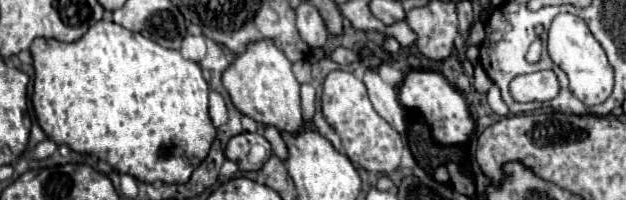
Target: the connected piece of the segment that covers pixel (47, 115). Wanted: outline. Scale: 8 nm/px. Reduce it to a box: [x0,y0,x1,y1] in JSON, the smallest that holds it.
[31,20,217,184]

